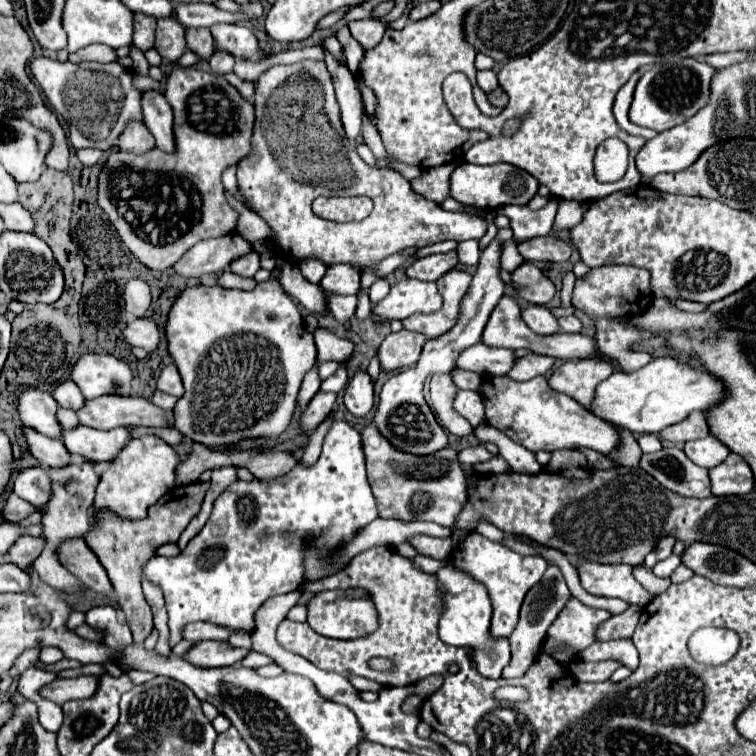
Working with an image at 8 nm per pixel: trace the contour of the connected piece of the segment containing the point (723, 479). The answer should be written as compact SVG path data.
M734 452L728 454L728 458L722 464L710 468L710 482L714 496L746 494L754 488L750 466Z

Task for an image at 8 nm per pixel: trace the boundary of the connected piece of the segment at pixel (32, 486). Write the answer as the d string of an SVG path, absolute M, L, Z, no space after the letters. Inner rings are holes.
M24 468L18 470L12 490L22 500L40 506L50 498L50 478L42 468Z

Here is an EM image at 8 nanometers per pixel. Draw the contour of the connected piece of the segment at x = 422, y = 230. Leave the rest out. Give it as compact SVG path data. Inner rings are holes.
M304 60L304 62L298 62L298 64L290 64L290 66L272 66L270 70L266 70L260 78L258 78L258 84L256 84L256 94L254 94L254 108L256 108L256 120L254 120L254 134L252 134L252 150L248 156L244 156L238 164L238 192L240 196L244 196L244 202L260 216L266 220L266 224L270 226L270 230L274 232L270 236L270 242L276 244L278 248L278 254L280 258L284 260L290 260L294 264L300 264L304 260L322 260L326 266L334 266L334 264L350 264L354 266L356 270L364 272L366 268L370 268L374 262L380 262L384 258L388 258L390 254L398 252L398 250L404 250L408 246L428 246L428 244L434 244L434 242L442 242L442 240L456 240L456 242L462 242L462 240L468 240L468 238L476 238L480 240L484 234L486 234L486 220L484 218L476 218L476 216L468 216L468 214L462 214L462 212L448 212L448 210L442 210L436 202L432 200L426 200L424 196L420 196L418 192L414 192L410 188L410 182L400 176L398 172L382 172L382 170L376 170L376 168L370 168L358 154L356 154L356 148L350 146L346 134L344 134L344 128L342 128L342 122L340 122L340 108L338 108L338 102L336 102L336 94L334 94L334 86L332 86L332 80L330 80L330 74L326 70L326 64L324 62L312 62L312 60ZM318 196L368 196L370 200L374 200L374 210L368 218L364 218L362 222L356 222L356 224L336 224L336 222L330 222L330 220L322 220L318 218L314 212L312 212L312 202L318 198Z

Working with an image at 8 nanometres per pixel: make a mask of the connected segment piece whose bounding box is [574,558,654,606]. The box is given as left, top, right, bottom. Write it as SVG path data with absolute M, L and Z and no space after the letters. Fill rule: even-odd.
M576 558L574 566L578 570L582 588L594 596L620 598L638 606L646 606L654 598L634 580L632 568L626 564L598 564Z

